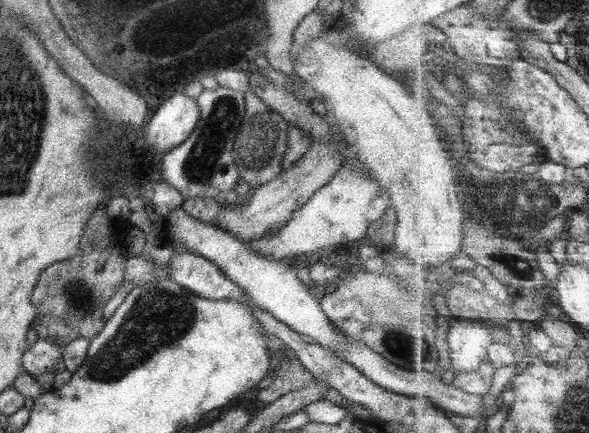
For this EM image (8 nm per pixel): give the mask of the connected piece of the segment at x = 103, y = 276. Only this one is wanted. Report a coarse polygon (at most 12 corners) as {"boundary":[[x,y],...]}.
{"boundary":[[104,208],[76,255],[40,271],[30,299],[36,338],[64,348],[103,327],[126,256]]}

